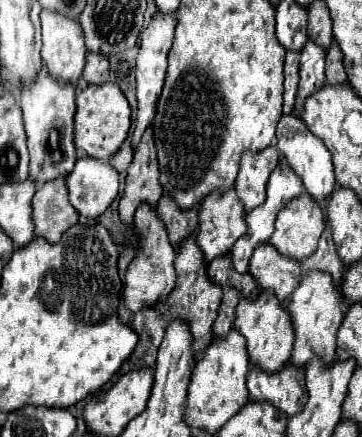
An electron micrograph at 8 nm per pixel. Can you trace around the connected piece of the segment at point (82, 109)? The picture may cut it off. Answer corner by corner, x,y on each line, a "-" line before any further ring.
115,83
87,85
77,91
77,113
75,113
75,145
81,147
89,157
109,159
115,155
125,141
131,127
131,109

